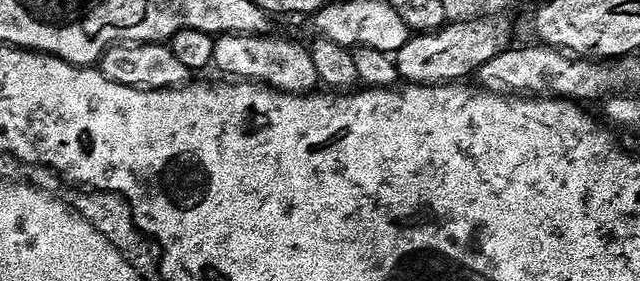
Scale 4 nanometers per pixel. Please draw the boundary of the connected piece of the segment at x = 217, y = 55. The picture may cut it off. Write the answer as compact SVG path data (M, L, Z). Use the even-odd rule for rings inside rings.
M228 33L215 39L213 57L214 70L224 71L224 76L234 77L239 81L262 83L276 87L279 91L288 91L294 95L306 95L320 86L321 80L317 68L313 65L313 57L306 46L302 47L295 39L282 39L272 33L258 35L240 35Z

